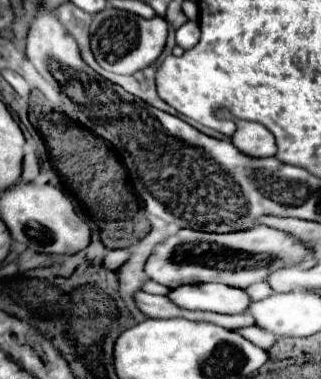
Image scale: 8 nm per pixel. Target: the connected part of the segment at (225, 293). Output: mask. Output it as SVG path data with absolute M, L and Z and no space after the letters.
M205 284L205 286L179 286L169 294L173 302L189 310L209 310L221 314L239 314L251 306L251 298L243 288L233 288L225 284Z

